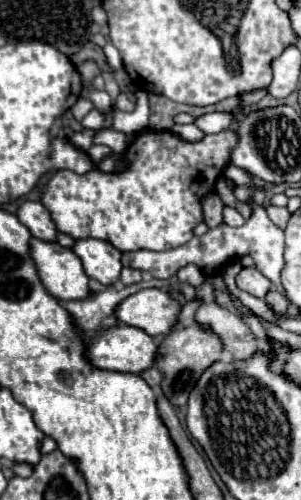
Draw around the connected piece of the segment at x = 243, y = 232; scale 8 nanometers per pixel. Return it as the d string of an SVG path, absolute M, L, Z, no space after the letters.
M254 199L250 201L250 205L252 205L252 215L246 219L246 223L242 227L230 227L230 225L222 223L214 229L208 229L208 233L204 233L202 237L192 237L188 243L184 243L176 249L122 253L122 265L148 273L156 279L170 279L172 275L178 273L178 269L182 269L190 263L200 267L206 275L212 275L212 273L220 273L222 267L226 267L230 261L250 255L254 259L254 265L258 267L258 271L262 275L266 275L276 285L276 289L282 293L280 271L284 267L284 231L268 219L264 207L256 205Z

